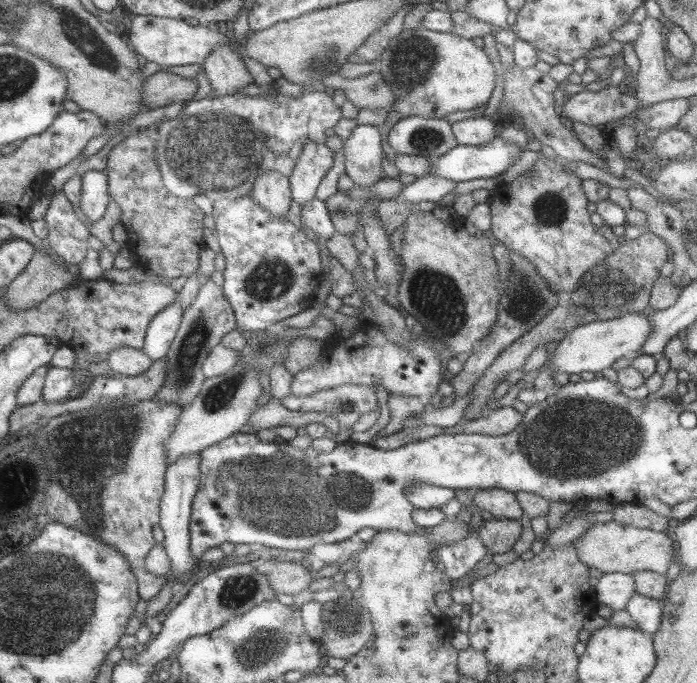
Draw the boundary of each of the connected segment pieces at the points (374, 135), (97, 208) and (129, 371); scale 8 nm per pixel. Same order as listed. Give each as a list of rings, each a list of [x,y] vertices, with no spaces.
[[[372,124],[360,125],[345,146],[346,173],[357,187],[368,188],[386,178],[382,172],[382,136]]]
[[[87,170],[84,176],[83,200],[80,207],[88,226],[102,220],[114,199],[110,191],[110,176],[102,170]]]
[[[124,347],[110,353],[112,368],[126,376],[144,375],[154,366],[152,356],[145,349]]]

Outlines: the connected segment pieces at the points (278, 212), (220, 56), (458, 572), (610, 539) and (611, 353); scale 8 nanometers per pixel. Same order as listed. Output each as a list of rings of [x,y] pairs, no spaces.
[[[270,170],[257,180],[253,198],[274,217],[287,217],[295,202],[291,177]]]
[[[220,45],[205,62],[215,96],[241,96],[238,90],[255,82],[242,53],[236,45]]]
[[[470,532],[466,538],[434,550],[445,566],[445,573],[454,581],[474,572],[474,566],[488,556],[488,551],[477,532]]]
[[[618,521],[596,523],[581,534],[574,546],[578,550],[578,558],[589,566],[598,568],[603,573],[623,572],[633,575],[641,570],[649,570],[666,575],[675,562],[674,544],[668,532],[658,532],[649,528],[638,528]]]
[[[628,312],[622,317],[612,320],[594,321],[574,328],[559,342],[550,360],[554,372],[566,374],[580,374],[581,372],[594,372],[600,375],[604,368],[610,368],[616,360],[632,352],[638,353],[651,332],[649,314],[645,312]]]

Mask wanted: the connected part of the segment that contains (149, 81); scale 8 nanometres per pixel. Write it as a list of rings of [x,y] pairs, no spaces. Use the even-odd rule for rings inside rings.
[[[163,68],[146,79],[144,104],[148,109],[154,109],[174,102],[186,103],[196,98],[198,88],[200,86],[196,78],[186,78]]]

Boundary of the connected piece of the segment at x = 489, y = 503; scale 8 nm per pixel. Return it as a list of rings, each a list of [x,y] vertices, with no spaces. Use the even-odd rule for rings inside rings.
[[[502,488],[479,489],[473,497],[480,510],[487,510],[496,519],[519,519],[524,514],[516,493]]]

